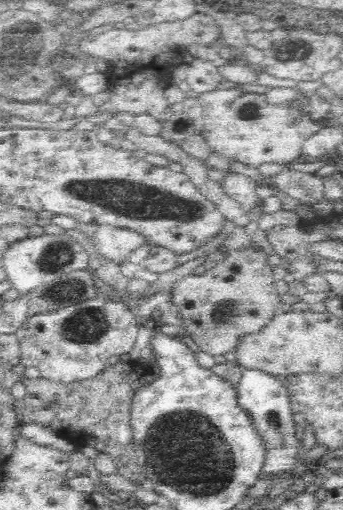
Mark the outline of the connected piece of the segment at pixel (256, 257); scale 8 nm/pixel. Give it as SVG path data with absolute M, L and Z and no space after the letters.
M251 241L240 248L227 248L223 243L219 245L218 250L223 252L223 258L214 265L209 265L205 273L202 275L185 275L171 286L173 309L177 311L184 323L183 334L191 336L200 350L211 354L213 357L220 354L226 355L245 336L261 332L271 322L271 319L279 313L278 308L282 305L280 295L275 289L276 280L273 277L272 266L267 263L268 255L263 248Z

